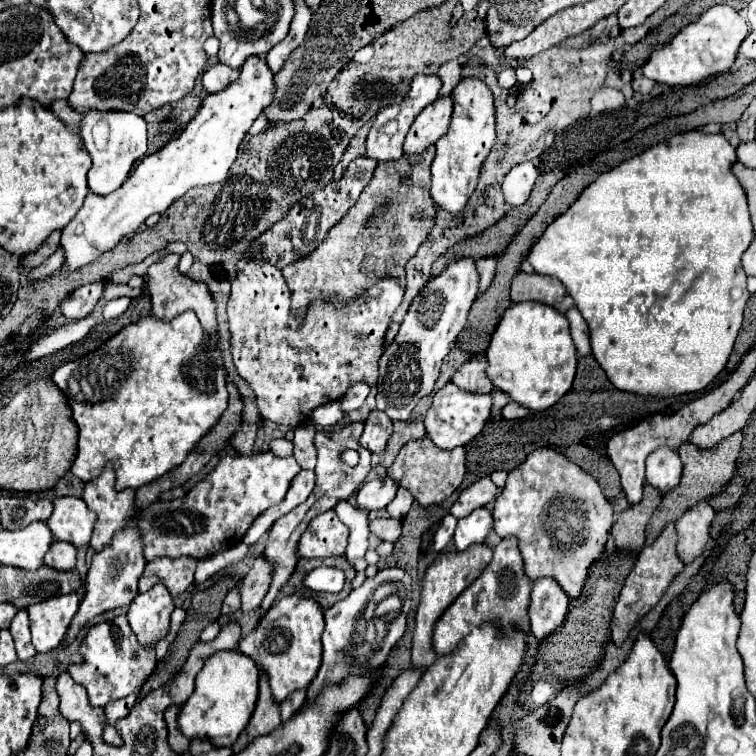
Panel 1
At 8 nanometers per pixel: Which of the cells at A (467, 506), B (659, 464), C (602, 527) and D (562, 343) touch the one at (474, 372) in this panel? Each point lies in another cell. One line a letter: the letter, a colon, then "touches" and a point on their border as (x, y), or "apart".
A: apart
B: apart
C: apart
D: touches (486, 372)

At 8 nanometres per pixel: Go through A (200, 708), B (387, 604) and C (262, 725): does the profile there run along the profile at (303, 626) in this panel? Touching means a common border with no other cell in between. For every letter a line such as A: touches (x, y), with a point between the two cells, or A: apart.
A: touches (246, 655)
B: touches (322, 648)
C: touches (269, 682)

